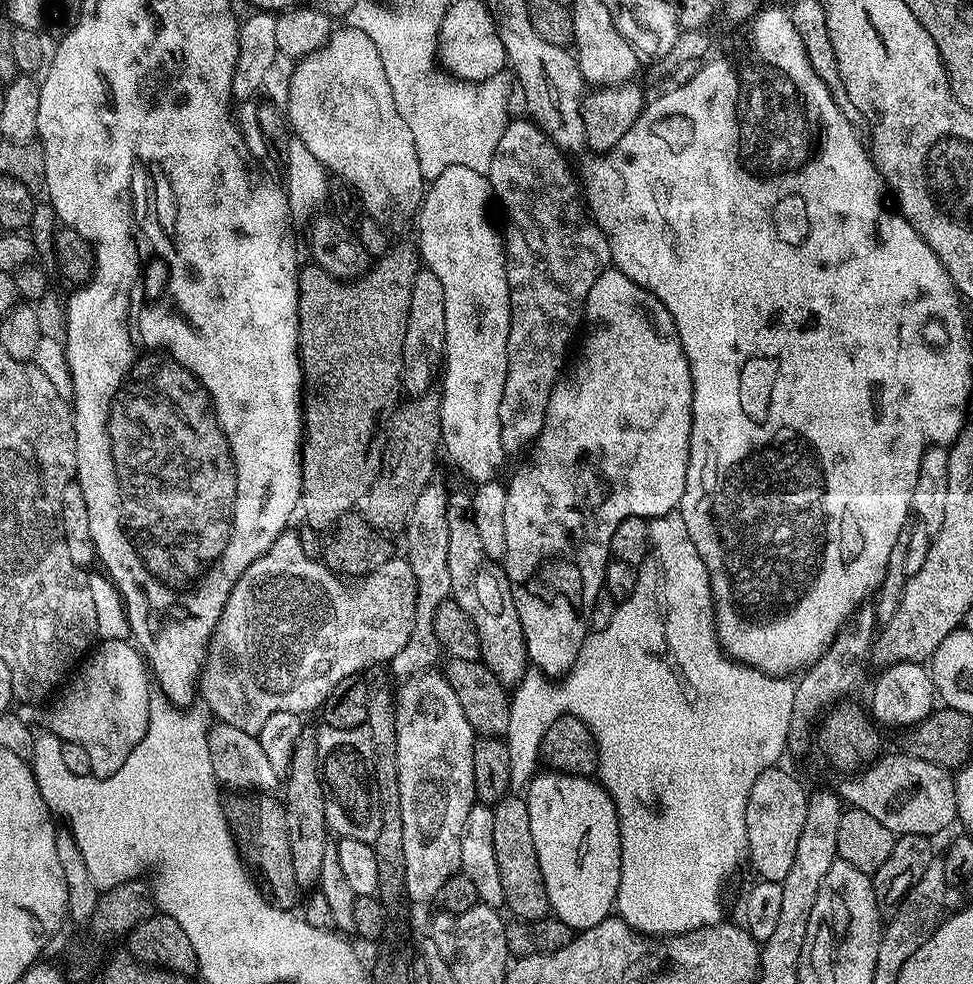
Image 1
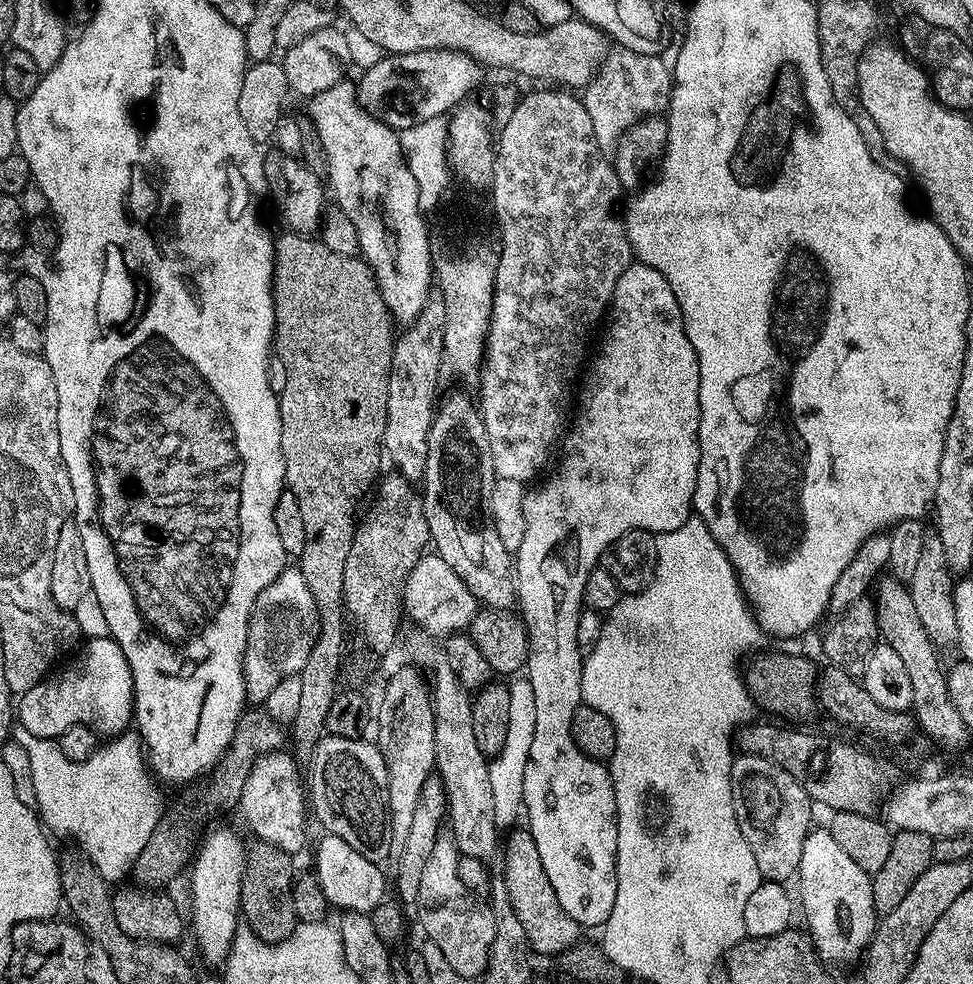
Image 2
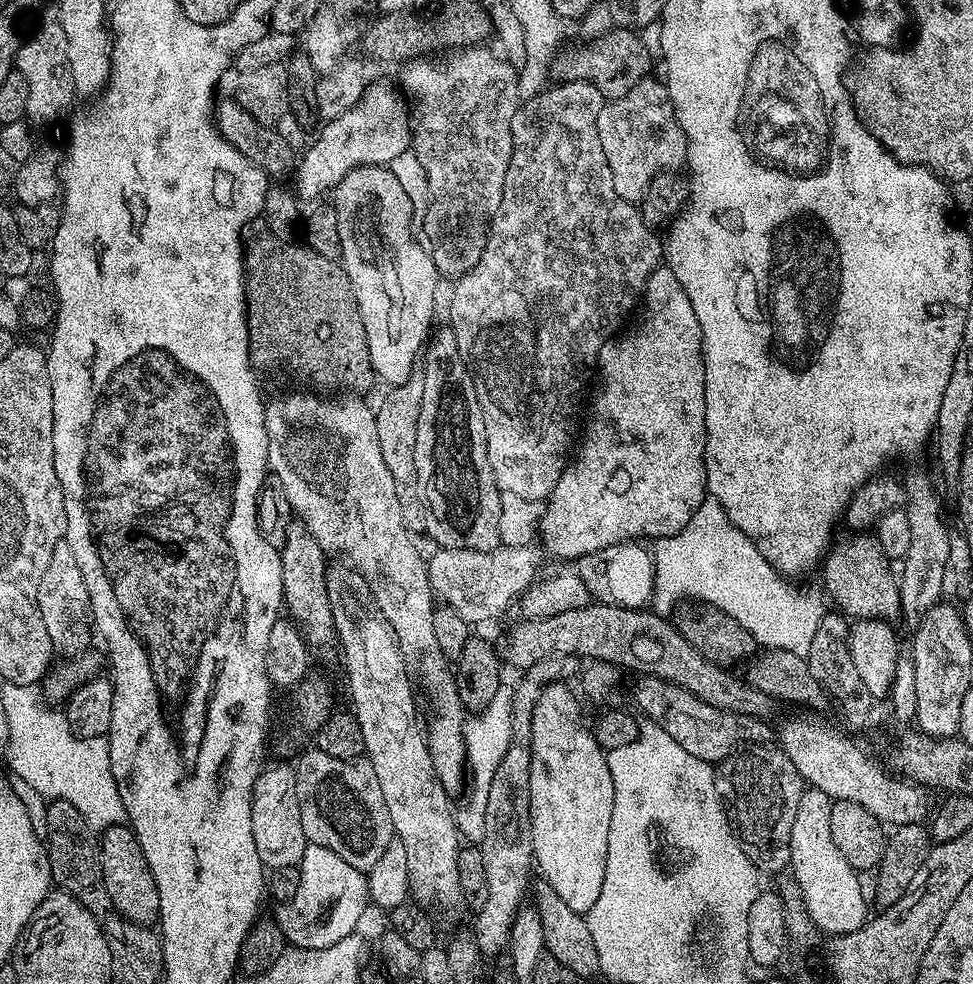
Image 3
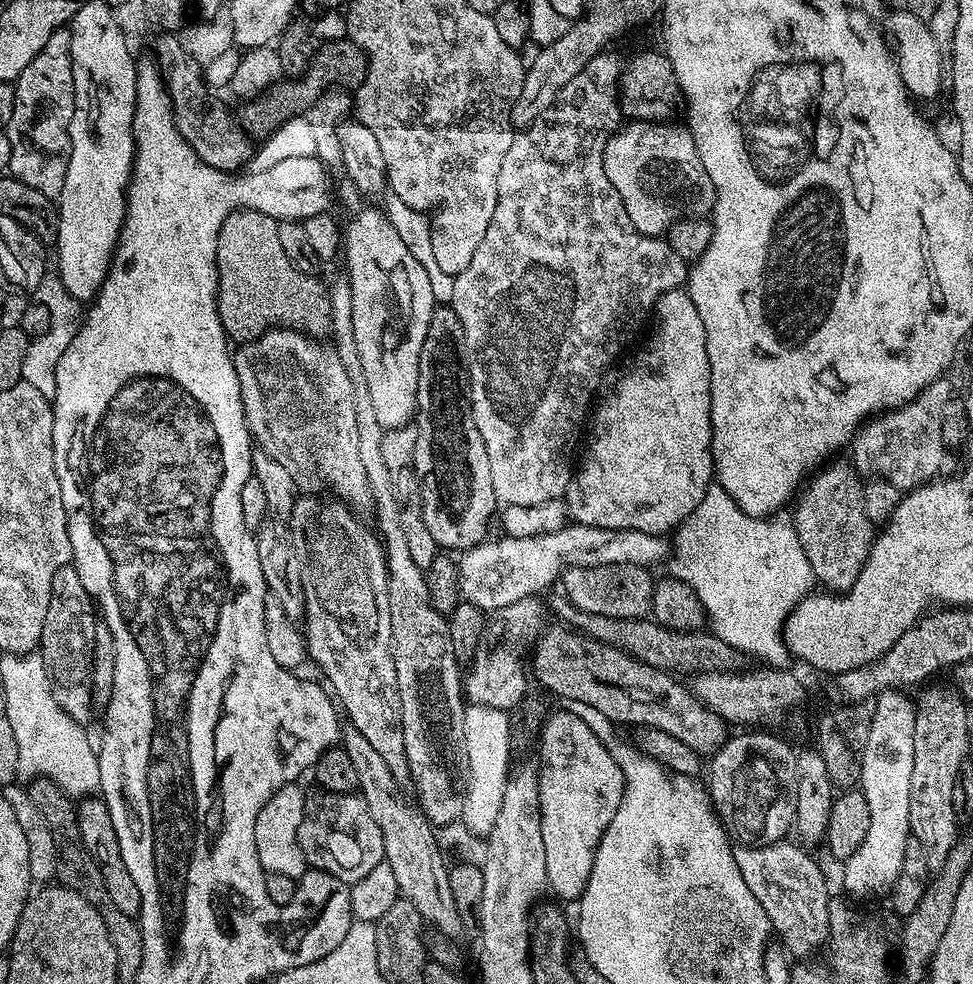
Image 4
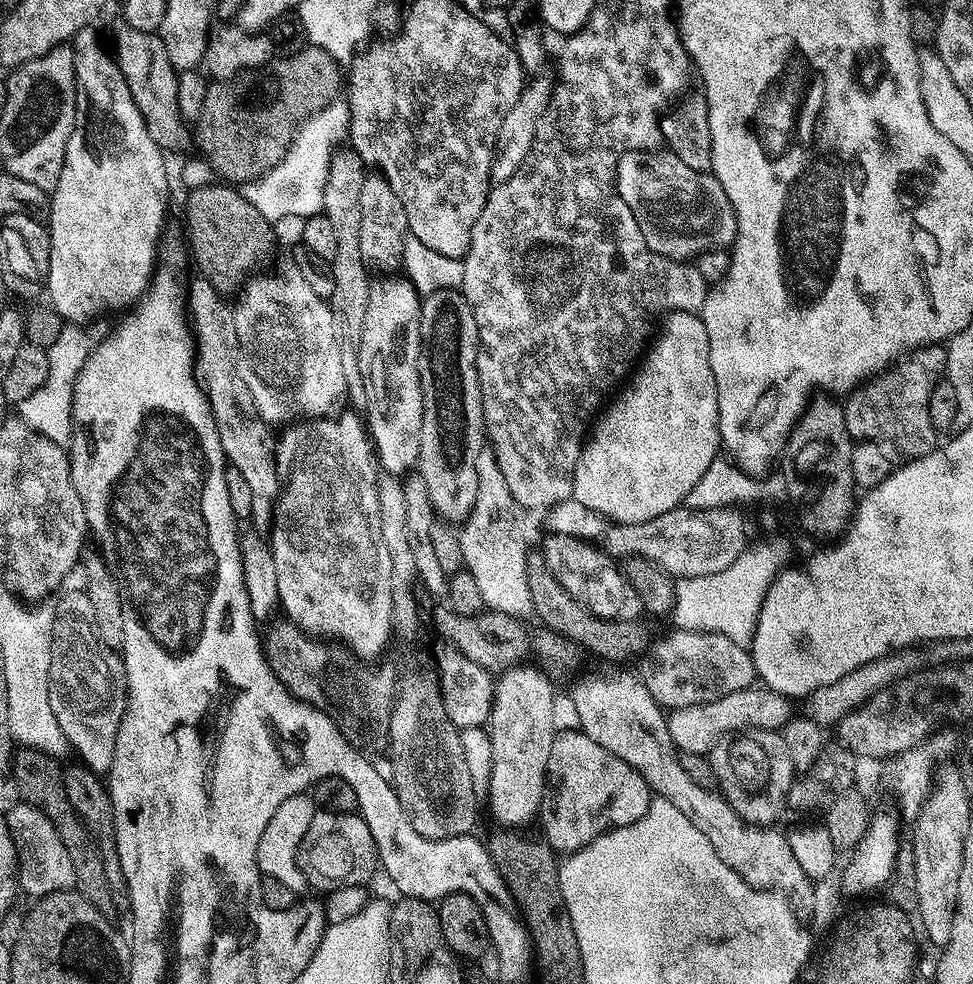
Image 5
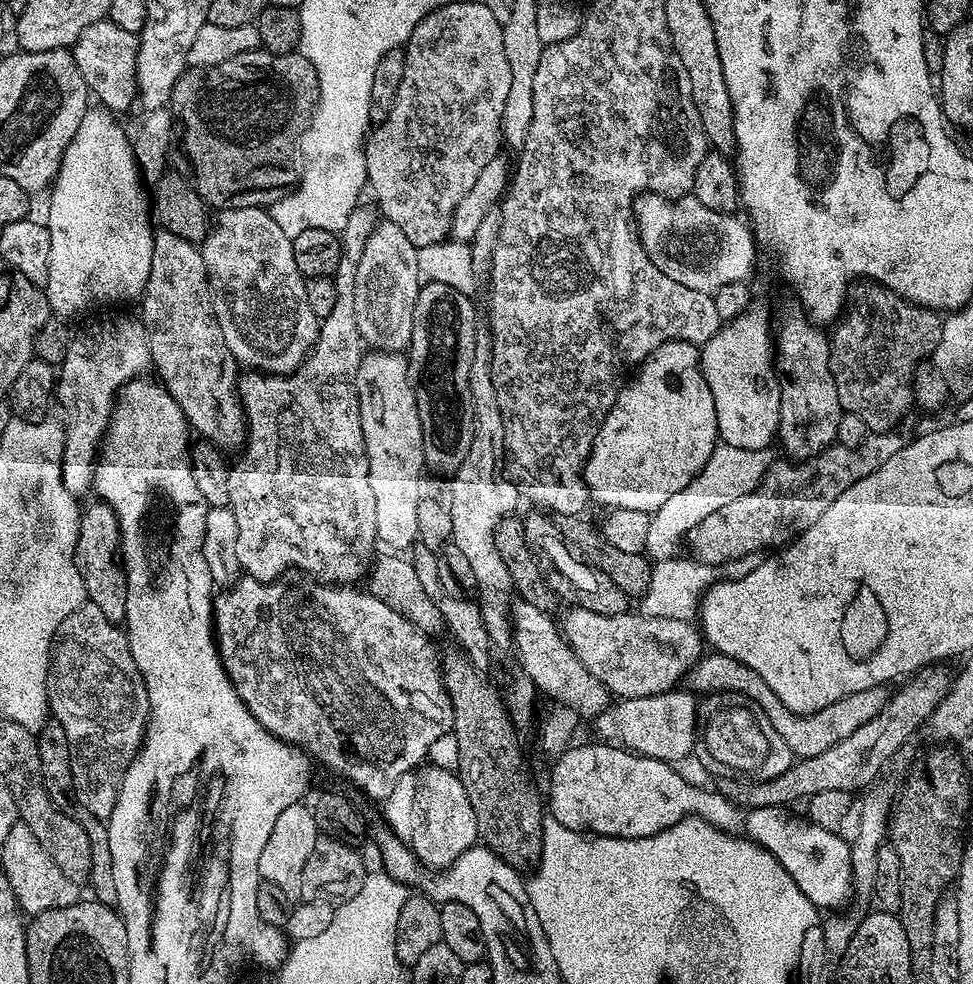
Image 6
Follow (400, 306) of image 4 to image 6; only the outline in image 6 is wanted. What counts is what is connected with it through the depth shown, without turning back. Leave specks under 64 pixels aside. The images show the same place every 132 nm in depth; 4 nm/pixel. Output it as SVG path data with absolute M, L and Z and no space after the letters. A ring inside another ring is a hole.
M372 350L361 355L356 389L360 395L370 486L374 486L378 509L376 539L381 545L389 544L392 550L411 549L418 540L418 502L422 499L420 475L426 472L426 465L422 422L418 418L416 390L412 387L407 359L401 353L387 350Z

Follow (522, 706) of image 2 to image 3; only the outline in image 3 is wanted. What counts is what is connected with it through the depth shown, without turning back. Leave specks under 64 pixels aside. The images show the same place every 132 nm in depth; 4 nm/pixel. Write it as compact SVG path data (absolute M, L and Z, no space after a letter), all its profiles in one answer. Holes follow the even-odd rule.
M501 686L498 694L481 712L475 713L464 725L464 741L468 755L467 771L470 773L470 792L478 796L477 800L468 800L464 805L455 809L456 826L460 829L461 837L468 842L479 842L483 838L483 815L486 814L484 797L490 790L494 772L502 762L507 747L510 746L511 734L511 700L513 689Z

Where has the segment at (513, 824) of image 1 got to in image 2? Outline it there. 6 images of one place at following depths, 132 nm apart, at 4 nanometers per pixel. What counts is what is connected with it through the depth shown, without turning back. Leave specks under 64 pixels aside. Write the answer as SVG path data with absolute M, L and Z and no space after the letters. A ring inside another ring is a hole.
M516 826L507 833L508 841L503 841L504 875L502 881L510 905L518 916L528 939L529 949L533 953L541 952L544 956L559 957L561 952L570 950L570 946L581 943L582 925L574 922L566 910L562 910L562 902L558 902L558 894L554 894L554 886L550 886L550 878L546 878L546 869L542 867L542 857L538 855L538 845L534 843L532 833L527 827Z

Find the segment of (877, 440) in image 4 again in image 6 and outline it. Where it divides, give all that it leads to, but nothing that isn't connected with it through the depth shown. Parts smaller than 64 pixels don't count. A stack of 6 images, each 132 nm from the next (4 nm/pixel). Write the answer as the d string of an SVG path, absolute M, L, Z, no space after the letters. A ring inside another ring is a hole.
M875 282L853 283L846 297L846 307L843 309L840 319L835 321L834 327L830 332L830 370L834 374L834 386L838 386L838 402L840 403L841 409L850 414L858 414L858 418L862 418L862 422L866 422L866 426L872 432L893 431L893 429L897 427L896 423L898 423L908 411L913 411L912 379L916 373L916 366L925 363L925 361L931 357L932 351L935 350L936 345L941 341L942 326L943 319L939 311L918 306L914 302L902 298L894 290L890 290L886 286Z

